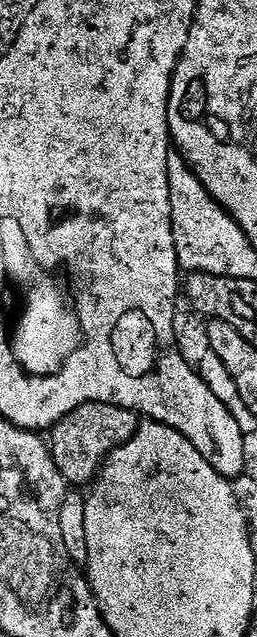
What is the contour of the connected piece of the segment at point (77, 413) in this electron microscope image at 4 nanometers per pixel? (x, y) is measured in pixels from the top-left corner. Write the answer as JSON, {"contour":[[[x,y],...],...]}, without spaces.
{"contour":[[[87,401],[78,405],[72,413],[66,413],[50,430],[51,457],[63,472],[68,486],[86,486],[95,479],[107,453],[130,437],[136,428],[137,417],[131,410],[120,409],[118,405],[102,405],[100,401]]]}

